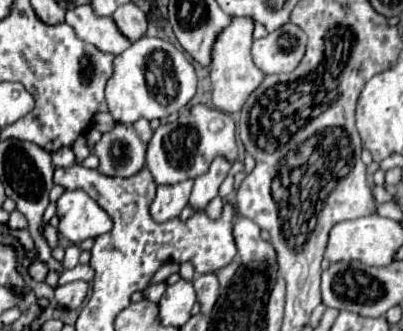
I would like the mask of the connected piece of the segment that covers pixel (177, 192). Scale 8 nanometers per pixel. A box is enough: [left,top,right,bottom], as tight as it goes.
[151,180,193,222]

